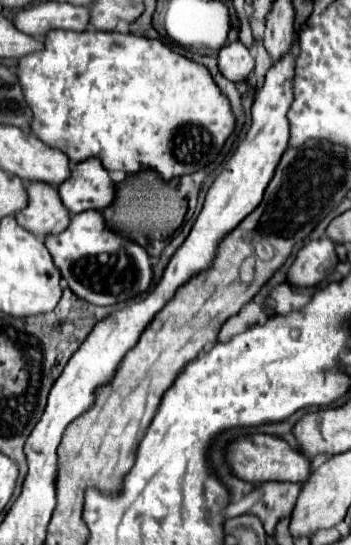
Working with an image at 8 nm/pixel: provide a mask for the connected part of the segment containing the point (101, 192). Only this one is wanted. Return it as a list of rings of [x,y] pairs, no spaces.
[[[89,158],[73,166],[71,178],[63,182],[57,190],[63,204],[71,214],[85,210],[101,210],[113,204],[113,188],[117,184],[111,180],[109,172],[97,158]]]

